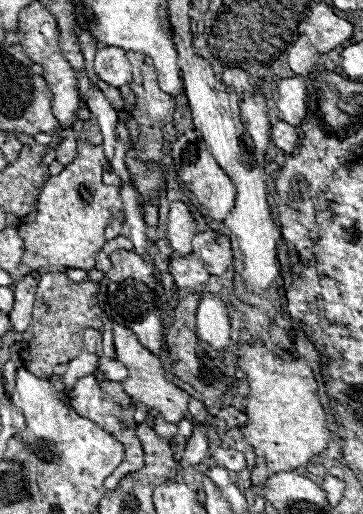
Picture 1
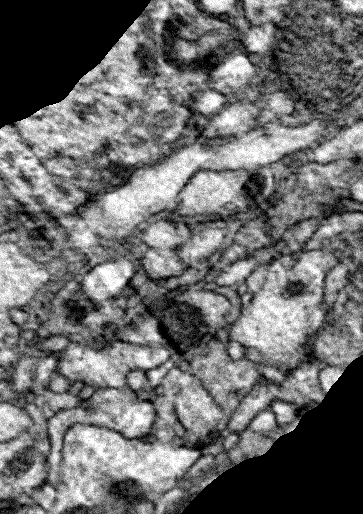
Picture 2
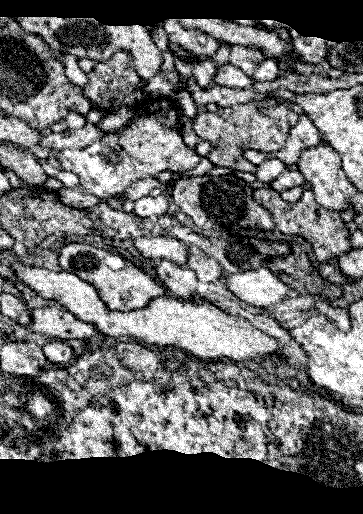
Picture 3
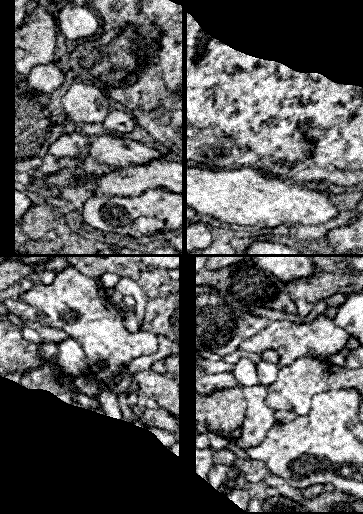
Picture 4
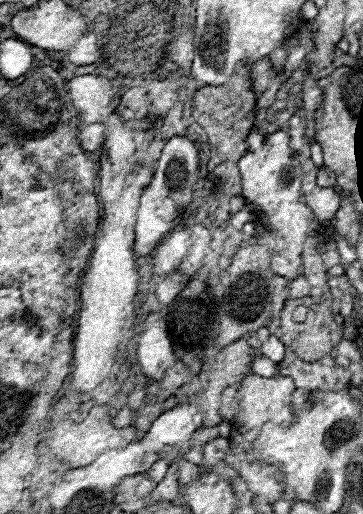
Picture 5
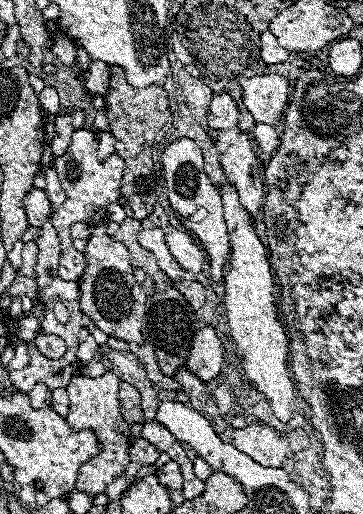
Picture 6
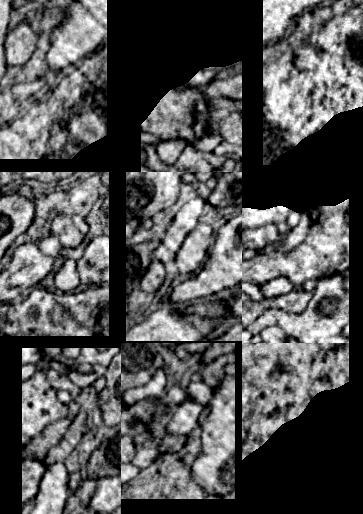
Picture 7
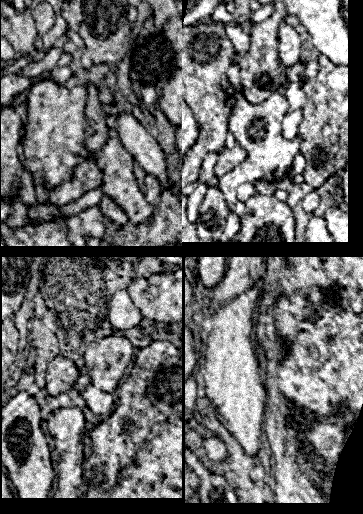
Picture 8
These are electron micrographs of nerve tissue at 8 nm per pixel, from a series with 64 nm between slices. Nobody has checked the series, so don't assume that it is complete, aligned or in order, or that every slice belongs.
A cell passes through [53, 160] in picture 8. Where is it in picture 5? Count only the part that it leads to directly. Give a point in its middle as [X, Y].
[261, 400]

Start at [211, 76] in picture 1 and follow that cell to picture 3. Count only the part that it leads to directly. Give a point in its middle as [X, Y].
[202, 329]

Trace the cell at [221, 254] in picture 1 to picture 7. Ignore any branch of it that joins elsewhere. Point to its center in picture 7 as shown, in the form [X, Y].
[193, 251]

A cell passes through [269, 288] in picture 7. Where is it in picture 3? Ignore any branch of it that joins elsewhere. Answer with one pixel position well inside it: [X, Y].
[110, 123]

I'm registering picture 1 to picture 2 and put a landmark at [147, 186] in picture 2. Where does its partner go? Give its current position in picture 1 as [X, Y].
[257, 237]

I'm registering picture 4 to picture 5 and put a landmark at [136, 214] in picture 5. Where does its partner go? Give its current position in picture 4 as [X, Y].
[173, 196]

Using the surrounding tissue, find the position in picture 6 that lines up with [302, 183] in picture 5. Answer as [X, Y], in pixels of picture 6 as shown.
[60, 183]

